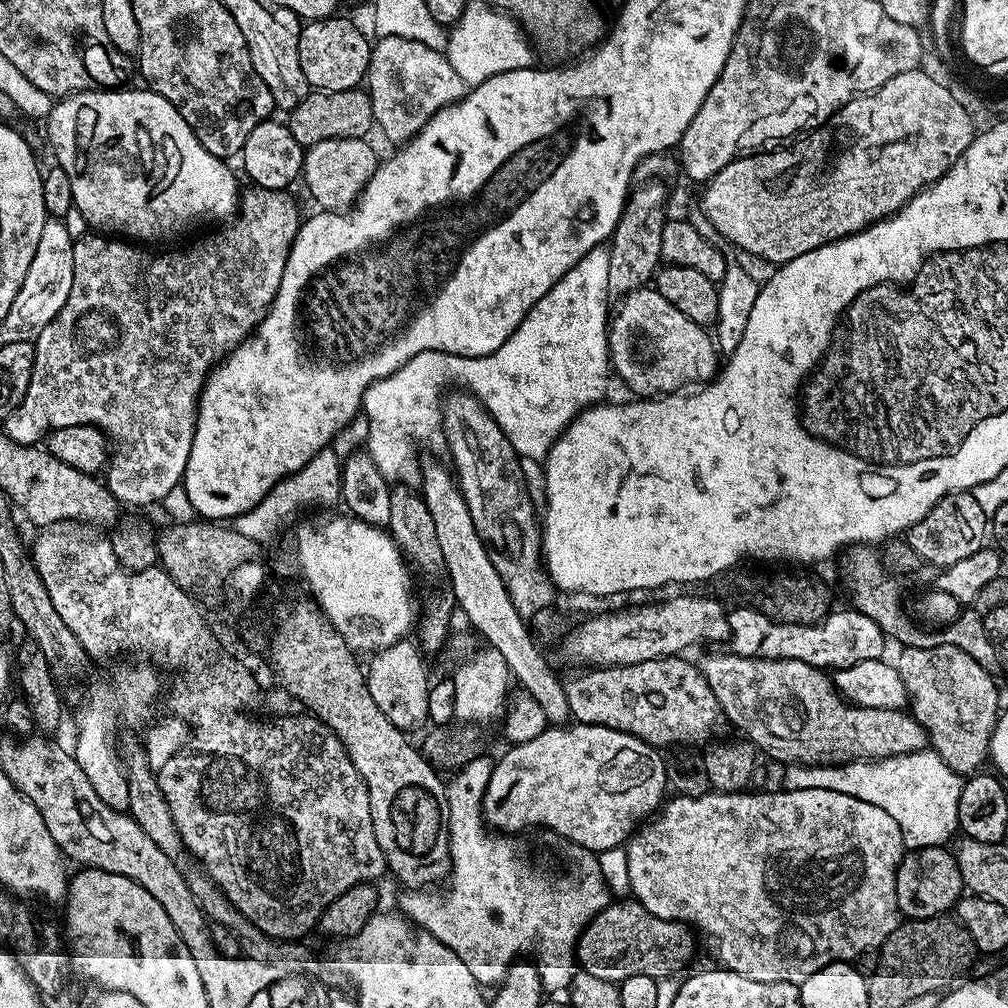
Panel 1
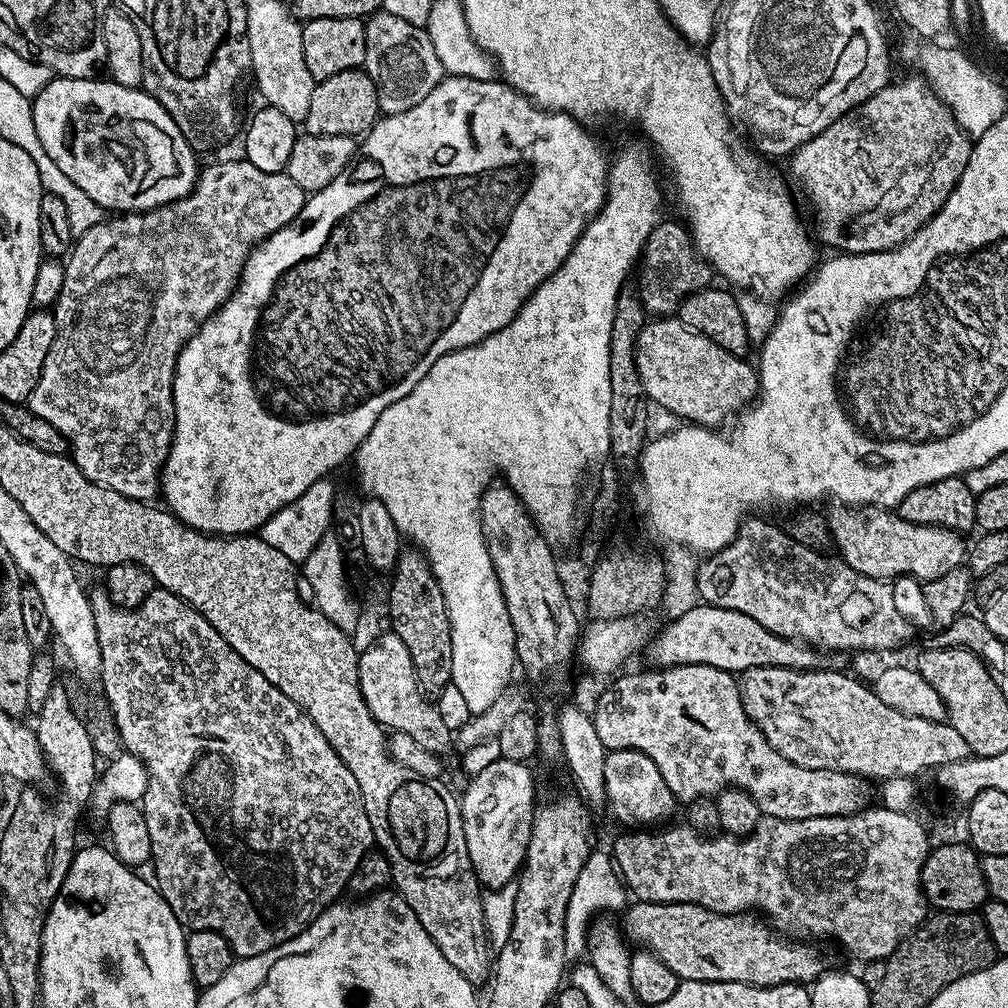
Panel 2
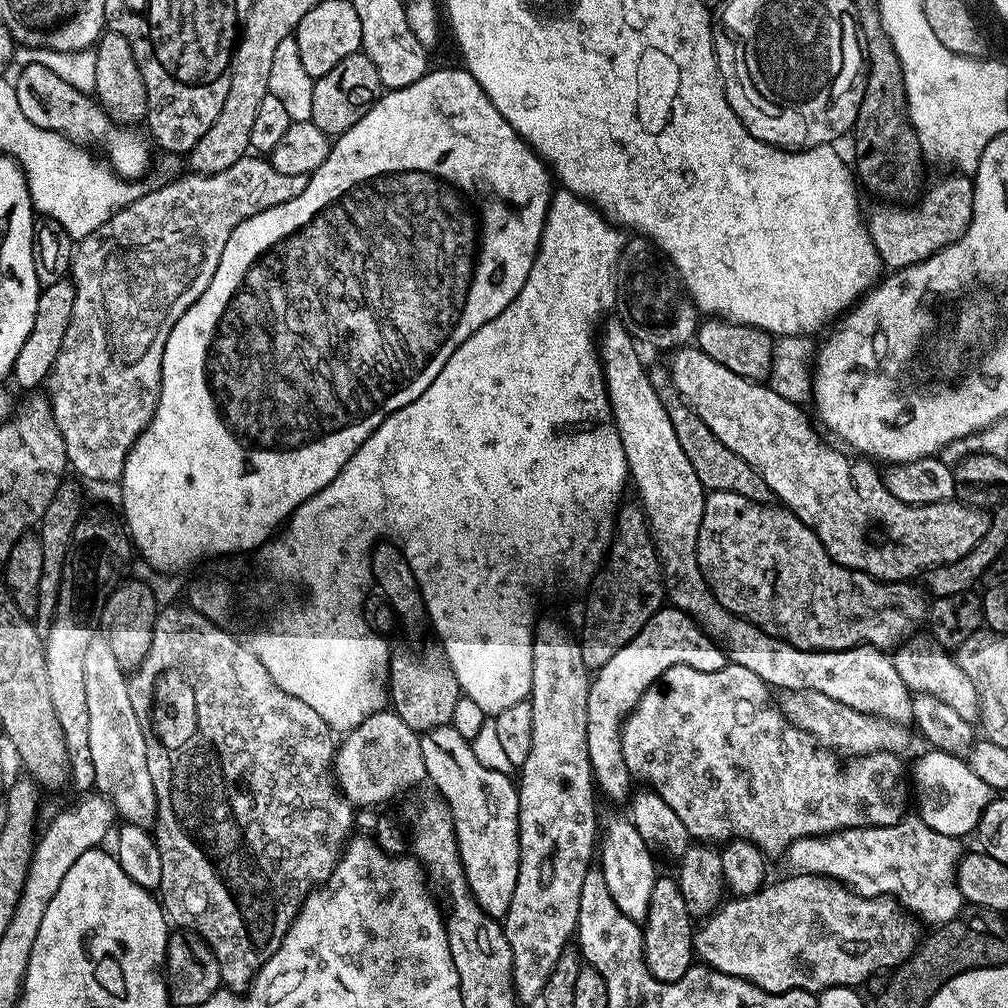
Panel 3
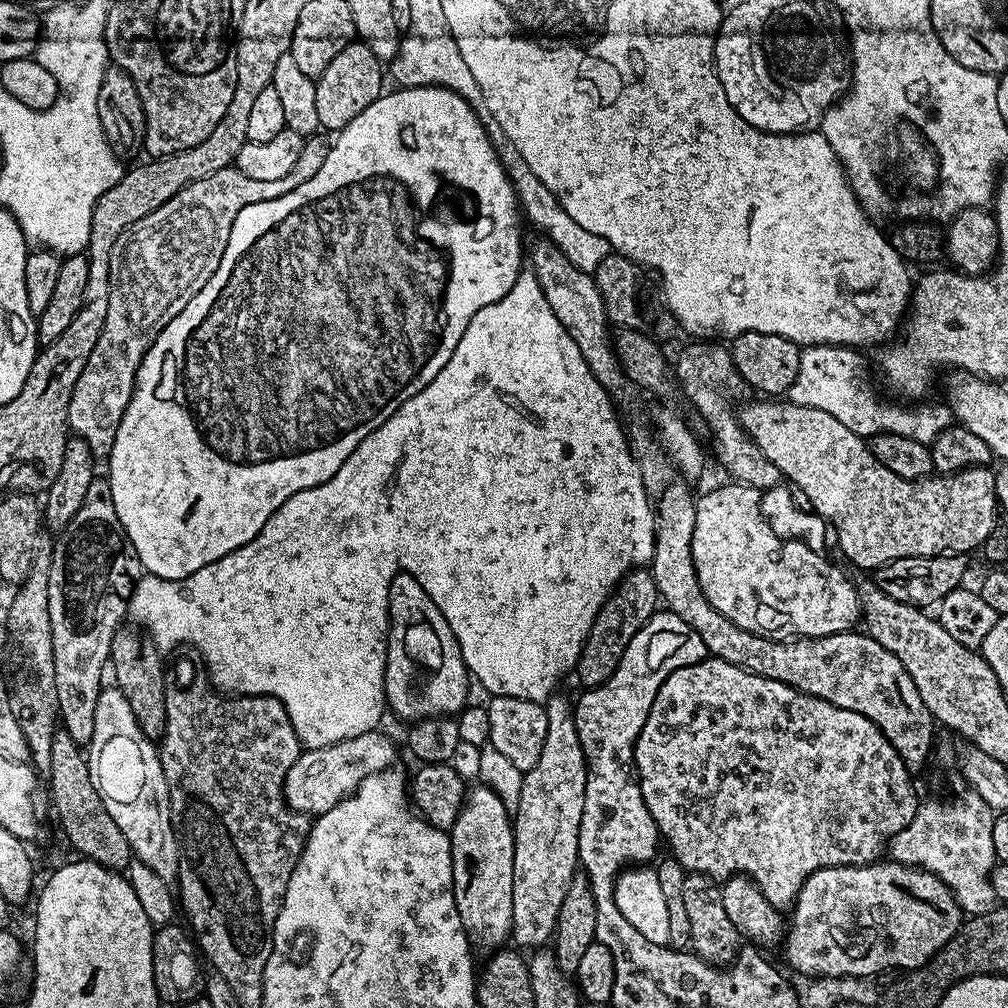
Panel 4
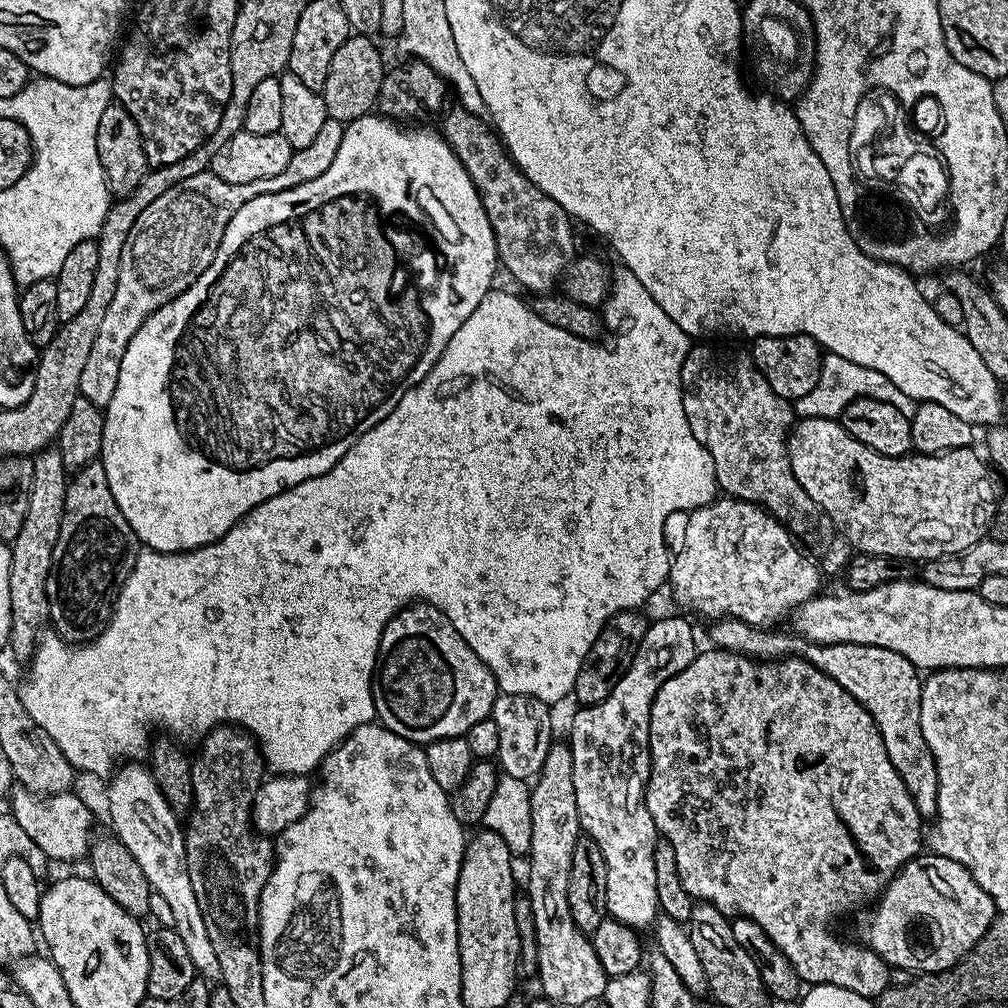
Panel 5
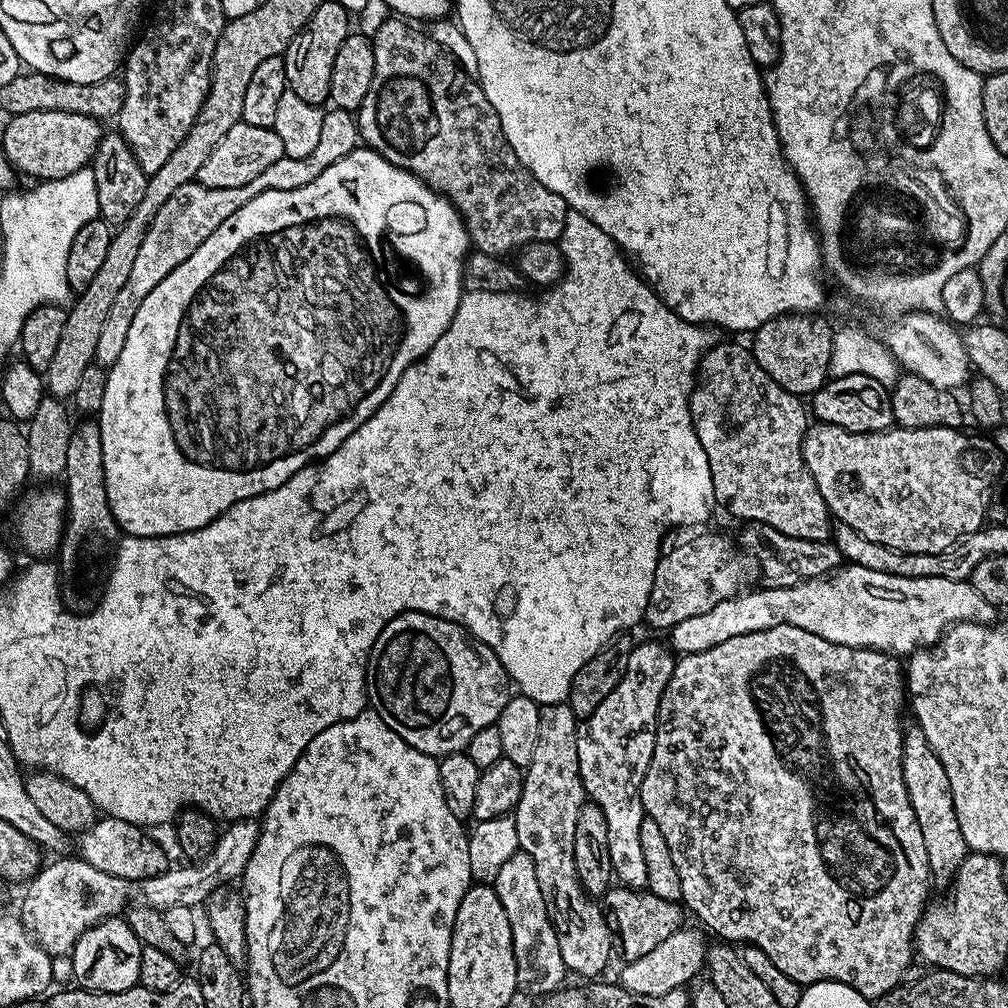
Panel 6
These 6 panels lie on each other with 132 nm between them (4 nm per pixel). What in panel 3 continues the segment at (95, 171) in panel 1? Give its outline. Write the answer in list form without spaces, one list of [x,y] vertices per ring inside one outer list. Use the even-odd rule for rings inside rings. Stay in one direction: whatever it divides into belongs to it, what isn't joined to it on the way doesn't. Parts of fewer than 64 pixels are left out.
[[[26,65],[21,67],[18,73],[20,77],[14,80],[18,106],[22,114],[26,114],[30,122],[34,122],[34,126],[51,132],[62,132],[67,140],[73,140],[75,144],[81,146],[101,148],[105,152],[103,155],[107,163],[111,165],[116,175],[123,179],[136,182],[141,179],[139,176],[147,174],[149,141],[143,131],[117,124],[108,117],[107,112],[95,99],[70,86],[70,83],[46,66]]]

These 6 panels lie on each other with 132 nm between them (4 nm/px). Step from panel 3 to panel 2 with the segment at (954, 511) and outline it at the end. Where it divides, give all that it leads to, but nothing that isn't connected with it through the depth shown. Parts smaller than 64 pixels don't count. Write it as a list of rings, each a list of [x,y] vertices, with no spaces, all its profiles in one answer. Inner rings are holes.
[[[679,318],[649,319],[636,338],[638,378],[642,378],[649,401],[681,416],[681,421],[705,428],[720,426],[724,419],[727,421],[755,401],[758,372],[746,361],[722,350],[700,332],[691,332]],[[840,506],[835,510],[837,512],[830,516],[832,543],[835,551],[840,551],[841,557],[839,556],[839,559],[858,574],[885,582],[900,576],[912,576],[919,582],[927,582],[929,580],[937,580],[942,574],[961,567],[965,563],[965,537],[961,533],[952,532],[949,528],[918,526],[914,522],[906,522],[895,511],[887,508]]]

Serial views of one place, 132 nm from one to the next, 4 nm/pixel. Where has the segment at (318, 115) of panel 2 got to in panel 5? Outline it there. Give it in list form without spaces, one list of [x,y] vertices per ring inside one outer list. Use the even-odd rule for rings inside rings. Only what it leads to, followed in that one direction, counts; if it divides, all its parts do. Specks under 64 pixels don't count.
[[[352,34],[346,42],[342,42],[342,46],[338,46],[334,59],[330,61],[330,74],[326,74],[322,89],[329,120],[341,120],[347,126],[352,121],[369,115],[377,107],[386,63],[380,57],[380,48],[376,42],[373,37]]]

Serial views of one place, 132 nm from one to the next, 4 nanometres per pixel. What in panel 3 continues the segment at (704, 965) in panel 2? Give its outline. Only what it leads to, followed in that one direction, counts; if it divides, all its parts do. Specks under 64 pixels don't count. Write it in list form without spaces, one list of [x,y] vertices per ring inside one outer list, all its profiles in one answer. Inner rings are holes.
[[[788,874],[785,880],[780,880],[777,884],[772,882],[765,883],[764,887],[759,888],[754,894],[749,896],[737,896],[728,898],[719,905],[710,916],[707,917],[695,929],[692,937],[692,946],[695,955],[699,957],[708,967],[718,970],[722,974],[737,976],[743,980],[748,980],[754,986],[758,986],[764,992],[789,992],[790,990],[806,990],[807,992],[821,993],[827,988],[834,986],[860,986],[876,972],[888,972],[897,968],[902,962],[911,958],[916,950],[916,945],[922,939],[921,925],[895,899],[886,896],[859,896],[851,888],[828,879],[826,876],[806,876],[803,874]]]

